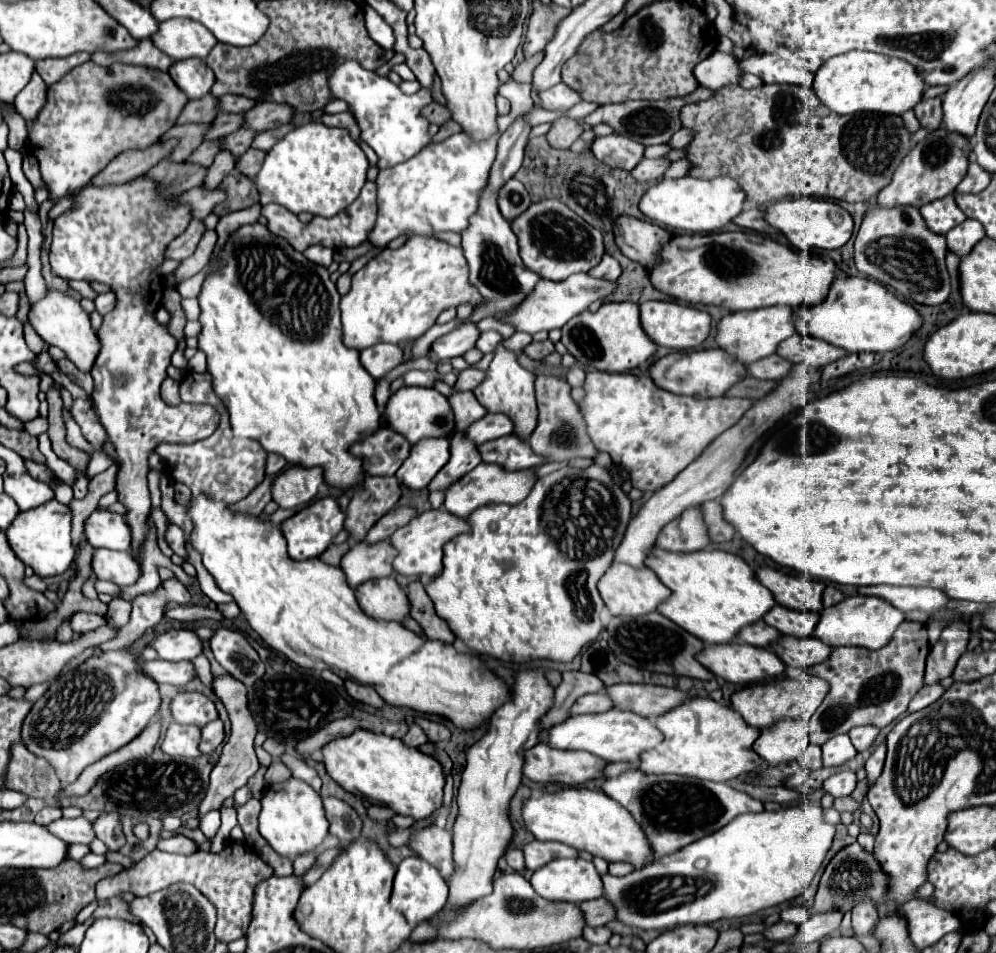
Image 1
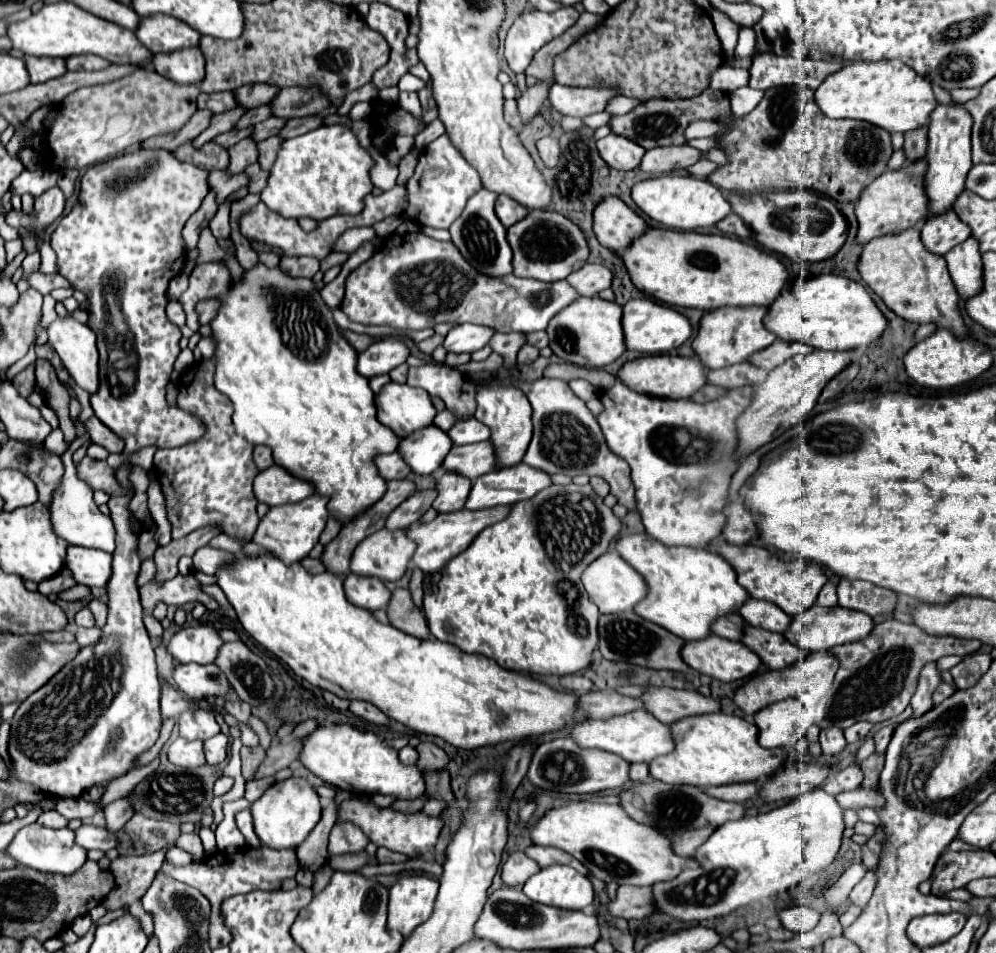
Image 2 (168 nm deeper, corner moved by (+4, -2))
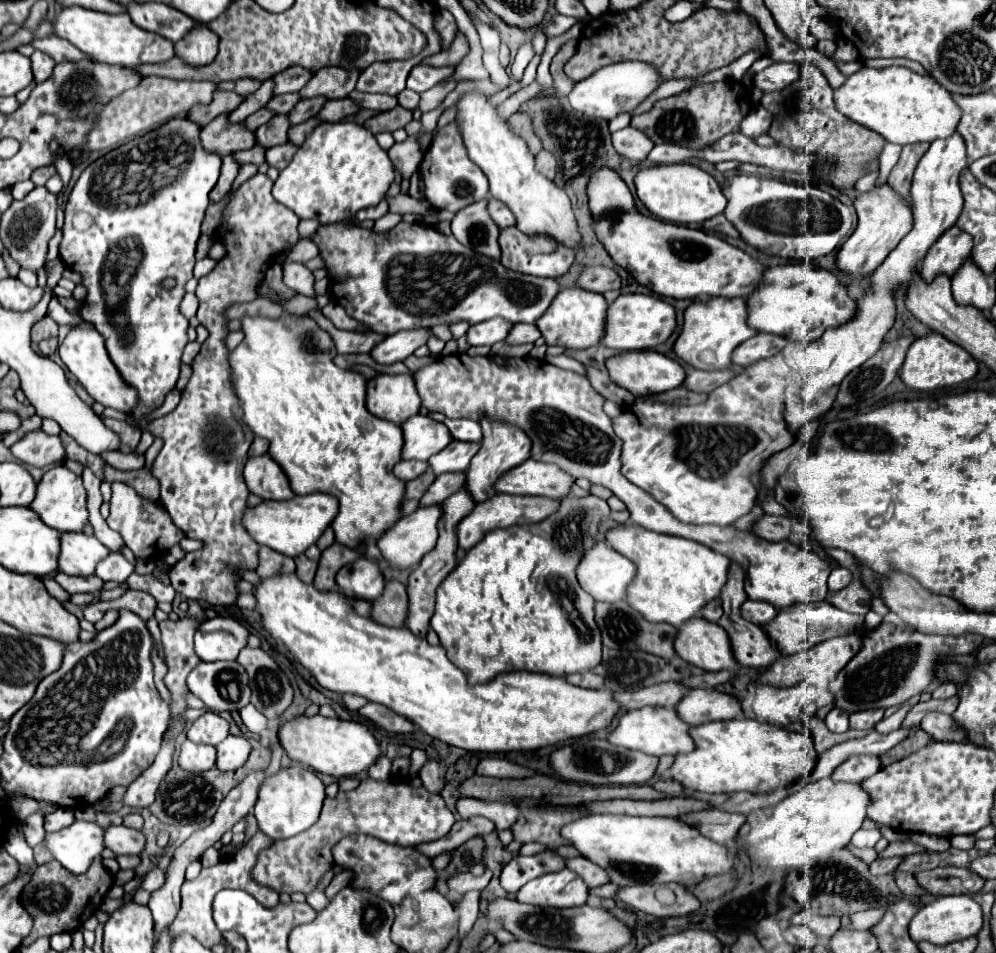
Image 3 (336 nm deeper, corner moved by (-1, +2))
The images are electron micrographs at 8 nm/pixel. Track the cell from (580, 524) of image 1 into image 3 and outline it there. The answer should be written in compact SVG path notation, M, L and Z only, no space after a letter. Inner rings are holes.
M564 496L560 498L560 506L556 512L552 512L548 518L544 518L542 522L536 524L522 524L522 526L510 526L510 528L496 528L490 530L474 548L470 548L466 552L466 556L462 558L462 562L444 578L444 582L438 586L436 590L436 608L434 608L434 616L430 626L436 630L440 644L444 644L448 658L466 674L470 684L480 684L480 682L488 682L492 680L496 674L500 672L508 672L508 670L528 670L528 672L544 672L544 674L554 674L554 676L566 676L572 672L584 672L584 670L592 670L600 664L600 650L602 650L602 640L600 640L600 630L594 622L594 604L596 600L592 596L588 596L578 580L576 580L576 564L580 564L582 556L586 550L590 550L596 544L596 534L600 524L610 516L610 508L608 504L598 498L598 496L584 496L584 498L576 498L576 496Z

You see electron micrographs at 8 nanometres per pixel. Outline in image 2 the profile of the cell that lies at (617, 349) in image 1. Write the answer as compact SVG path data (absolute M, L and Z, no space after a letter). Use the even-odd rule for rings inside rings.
M579 298L571 302L559 316L553 316L547 326L549 348L555 356L565 362L587 366L587 368L603 368L605 364L615 362L625 352L625 340L621 330L621 306L615 302L607 302L601 298Z

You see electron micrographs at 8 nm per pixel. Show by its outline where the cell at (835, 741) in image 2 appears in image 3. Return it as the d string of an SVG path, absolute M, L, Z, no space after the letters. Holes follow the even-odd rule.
M832 708L826 716L826 726L830 732L836 732L836 734L846 732L848 730L848 714L840 712L840 708Z

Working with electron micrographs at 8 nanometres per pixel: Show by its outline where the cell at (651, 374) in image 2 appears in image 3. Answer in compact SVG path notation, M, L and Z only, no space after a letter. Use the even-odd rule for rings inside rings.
M640 350L640 352L622 352L606 362L610 378L630 390L634 396L648 396L648 394L662 394L668 390L678 388L686 380L686 370L672 358L654 352L654 350Z

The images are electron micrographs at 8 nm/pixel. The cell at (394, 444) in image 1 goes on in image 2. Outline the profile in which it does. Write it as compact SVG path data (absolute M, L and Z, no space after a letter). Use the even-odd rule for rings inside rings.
M393 452L393 454L383 454L383 456L377 456L375 458L375 464L379 468L379 474L385 478L385 480L397 480L397 478L407 478L411 468L407 468L407 464L403 462L403 458Z

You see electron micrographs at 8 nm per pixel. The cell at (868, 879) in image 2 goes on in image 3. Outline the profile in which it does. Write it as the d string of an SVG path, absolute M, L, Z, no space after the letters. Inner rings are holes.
M900 856L888 858L888 860L874 860L868 870L870 870L872 876L884 876L884 874L890 874L900 864L900 860L902 860Z

